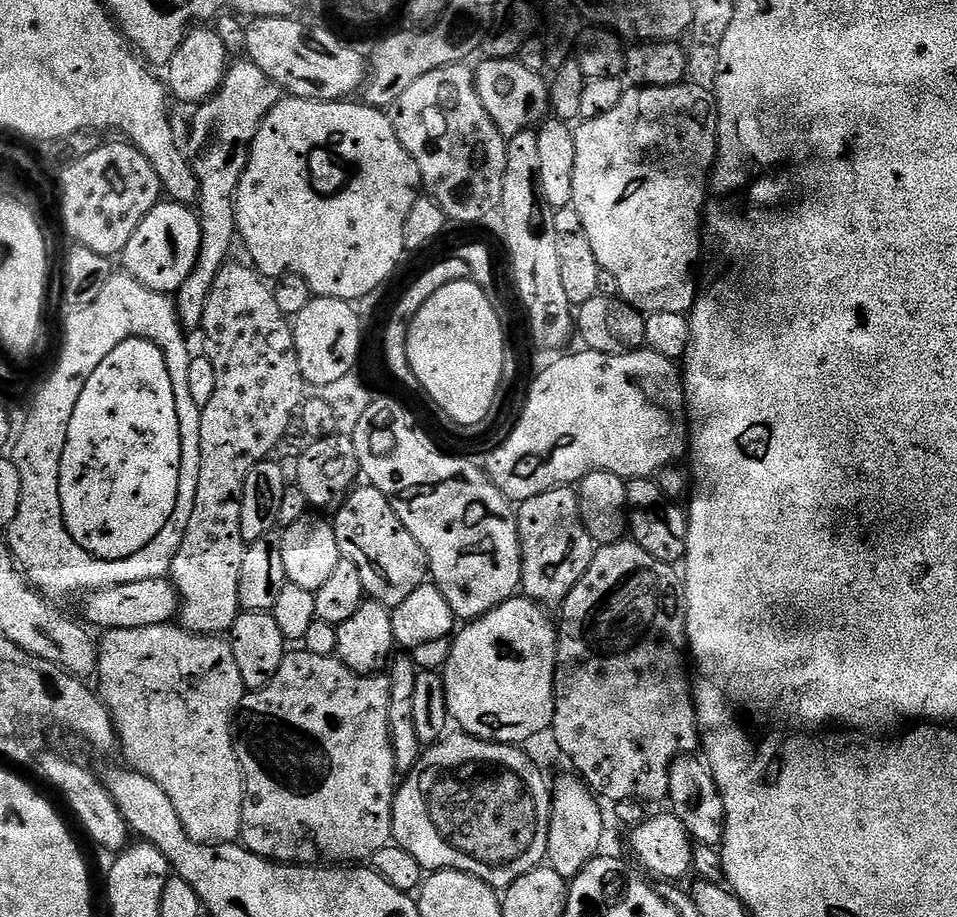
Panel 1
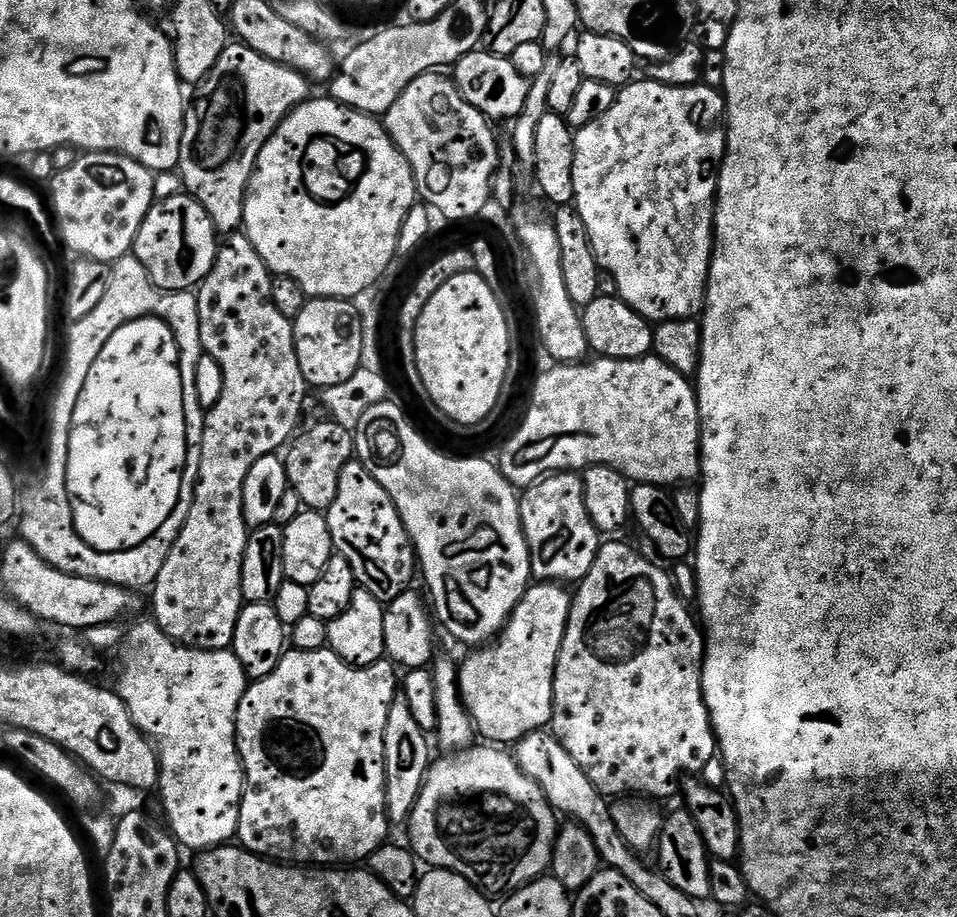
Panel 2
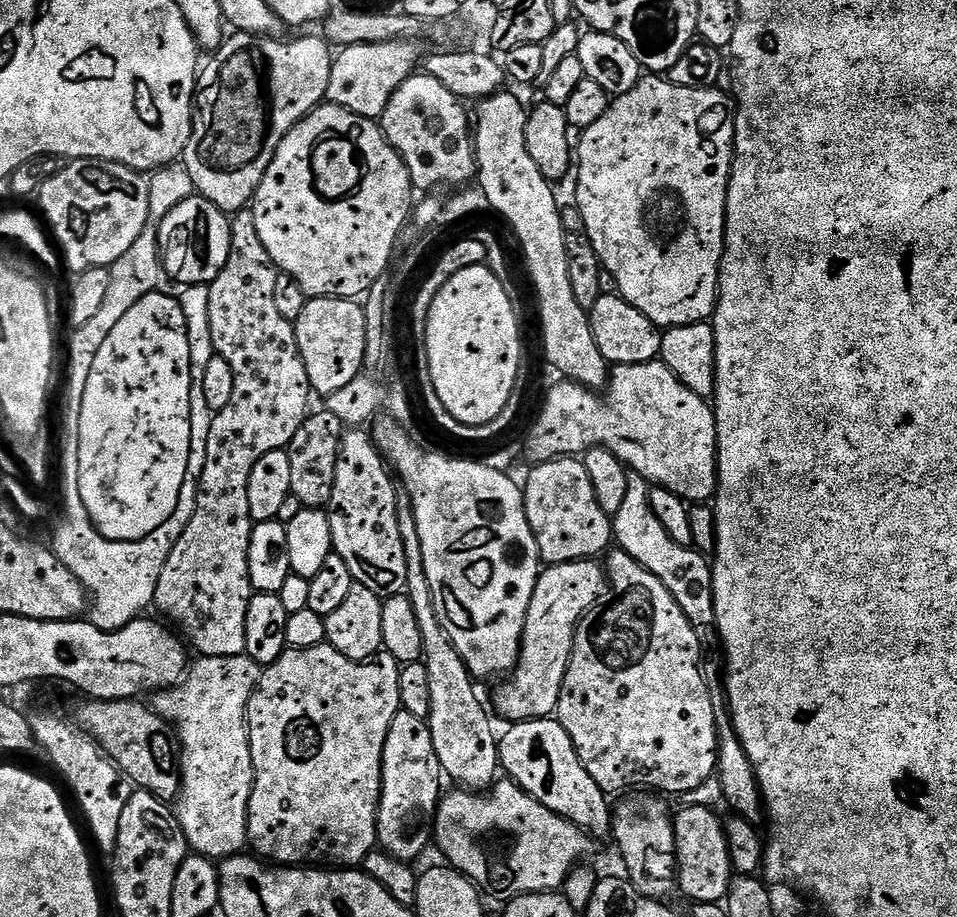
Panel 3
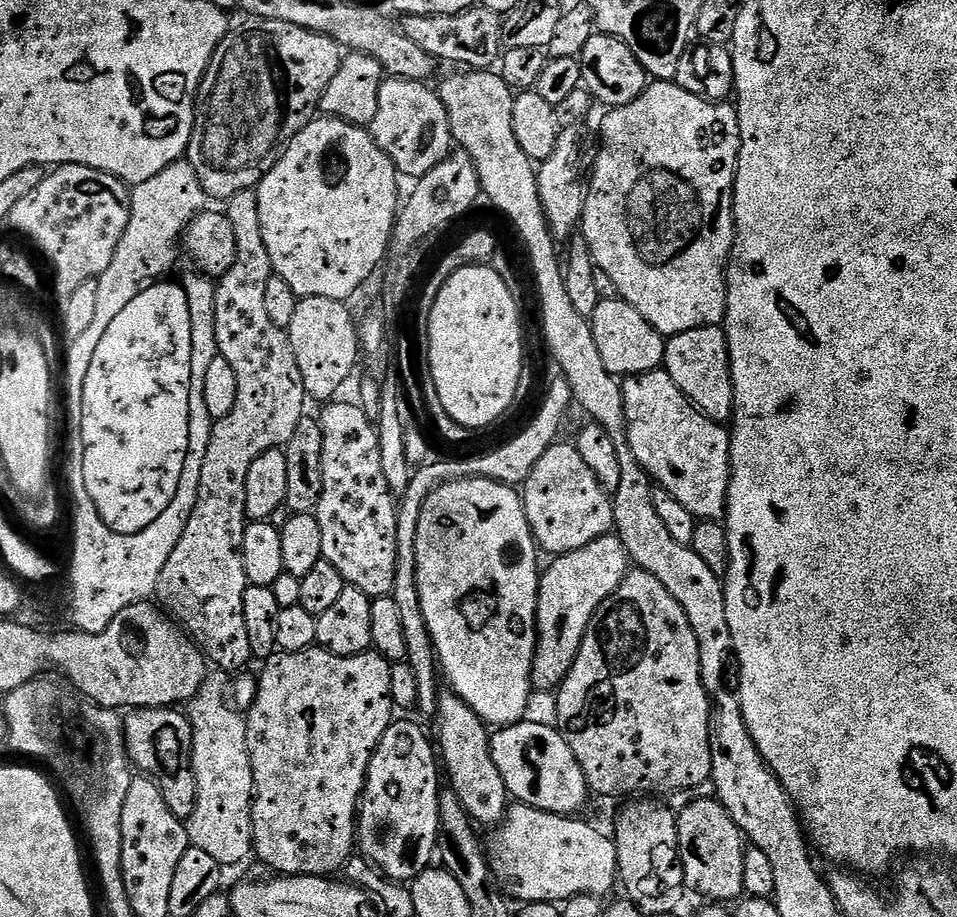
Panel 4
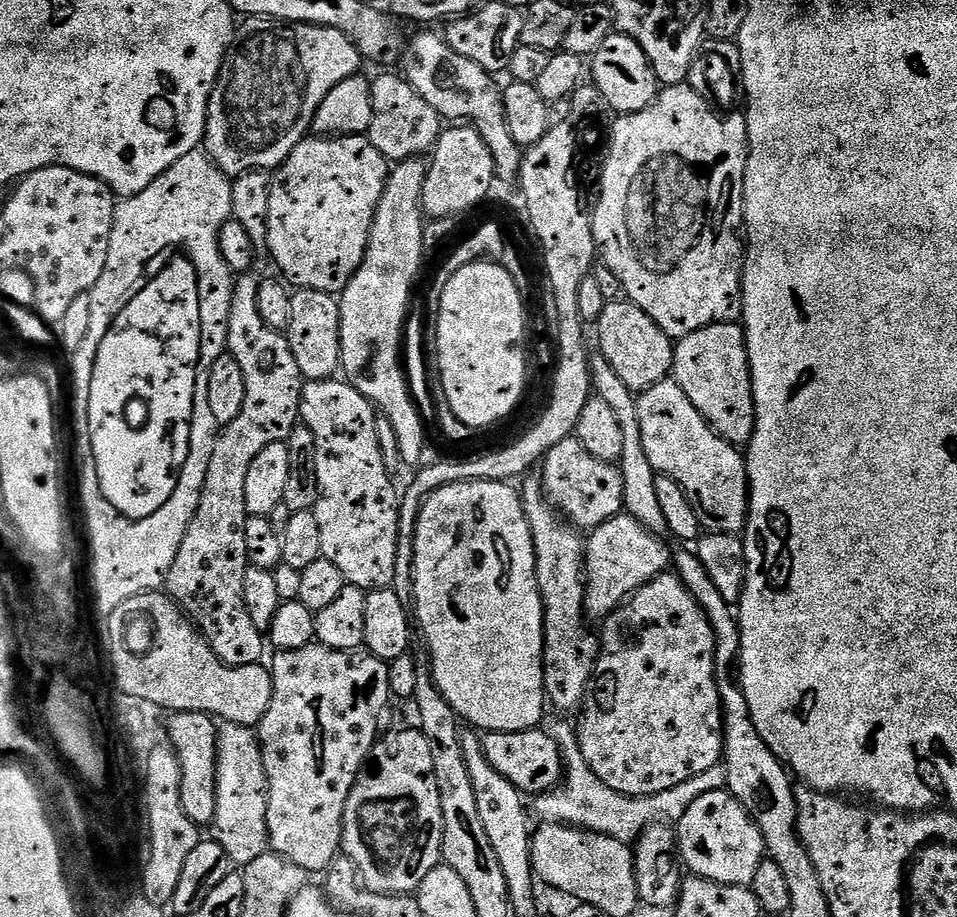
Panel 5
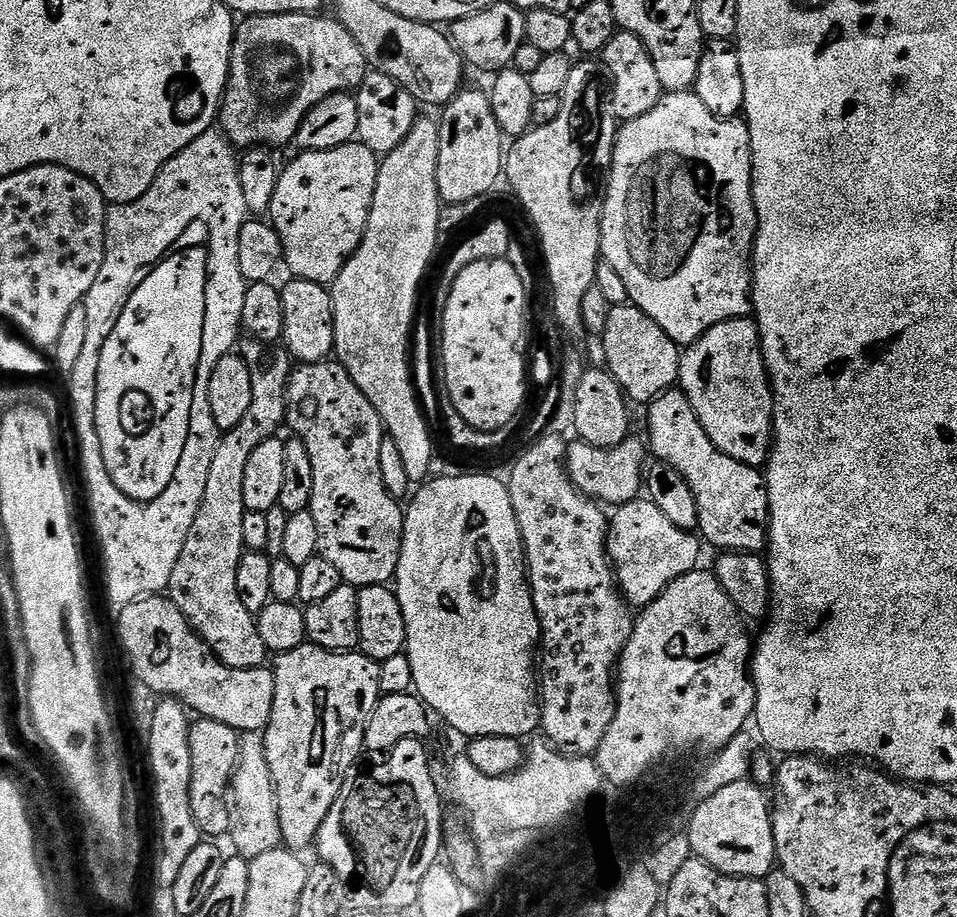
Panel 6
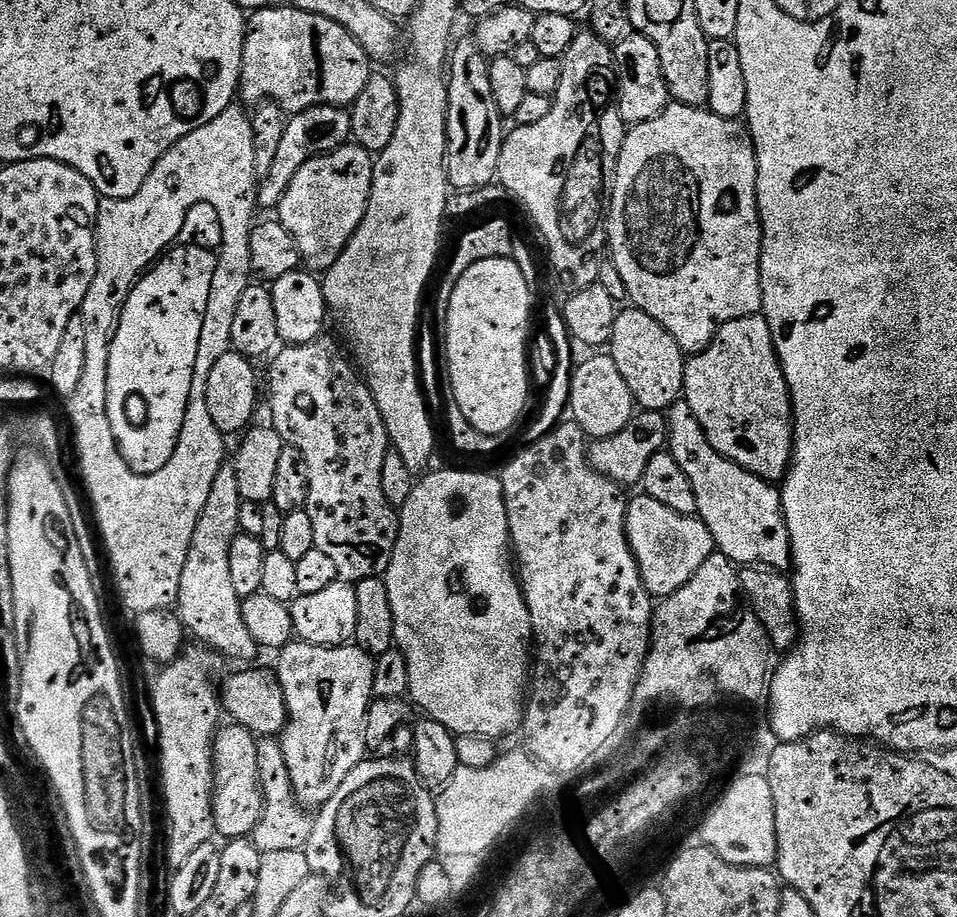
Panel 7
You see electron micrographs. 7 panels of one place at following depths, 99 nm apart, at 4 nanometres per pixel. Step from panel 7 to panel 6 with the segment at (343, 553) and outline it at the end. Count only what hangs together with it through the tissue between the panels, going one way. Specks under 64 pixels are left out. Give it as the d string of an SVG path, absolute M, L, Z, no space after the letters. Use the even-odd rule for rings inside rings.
M329 358L327 360L319 360L316 364L301 363L299 366L293 367L292 374L288 377L288 415L286 417L286 424L289 429L292 427L291 435L295 437L295 439L301 440L306 446L306 450L310 450L310 463L314 465L314 494L312 495L312 506L310 511L314 518L314 522L318 526L319 556L326 558L326 562L332 563L332 565L338 569L338 574L343 583L350 584L357 590L365 588L366 586L374 586L375 584L388 584L396 575L401 552L405 551L405 509L402 507L399 499L391 496L390 491L388 491L382 480L379 454L381 453L382 442L386 433L384 431L384 423L380 420L378 410L374 410L374 406L370 406L366 394L362 394L362 390L358 390L358 386L354 386L354 378L350 378L348 371L346 371L346 369L335 359Z

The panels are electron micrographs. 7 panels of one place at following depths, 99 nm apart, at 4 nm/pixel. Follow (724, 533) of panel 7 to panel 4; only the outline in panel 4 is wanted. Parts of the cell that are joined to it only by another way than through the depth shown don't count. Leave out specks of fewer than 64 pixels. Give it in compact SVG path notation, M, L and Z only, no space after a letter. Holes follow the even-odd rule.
M653 370L650 372L641 372L639 376L629 376L623 381L622 387L624 390L624 413L628 419L628 435L630 437L634 458L638 458L638 462L647 470L648 475L652 477L653 481L655 481L659 487L667 490L671 496L678 498L680 505L697 521L723 521L728 511L728 487L730 486L730 478L732 477L732 438L729 429L725 427L723 423L711 420L709 416L705 416L704 413L685 396L683 390L672 381L670 374L666 370Z

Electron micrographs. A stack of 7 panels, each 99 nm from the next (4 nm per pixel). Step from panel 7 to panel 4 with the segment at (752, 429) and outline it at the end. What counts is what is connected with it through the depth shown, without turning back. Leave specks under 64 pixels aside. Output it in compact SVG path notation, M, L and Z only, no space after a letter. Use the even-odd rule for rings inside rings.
M723 327L695 328L671 337L664 346L663 367L705 416L717 422L731 421L734 404L732 359L728 356L728 337Z

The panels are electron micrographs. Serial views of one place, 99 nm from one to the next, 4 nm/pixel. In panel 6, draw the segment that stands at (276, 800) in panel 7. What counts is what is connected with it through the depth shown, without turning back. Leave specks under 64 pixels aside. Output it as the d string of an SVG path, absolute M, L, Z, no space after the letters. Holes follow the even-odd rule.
M245 732L248 738L248 768L236 770L232 779L232 802L236 813L235 828L232 832L232 839L236 844L235 851L245 858L253 858L265 852L281 847L281 823L278 822L276 787L273 786L273 776L270 772L269 763L265 758L264 736L261 732Z

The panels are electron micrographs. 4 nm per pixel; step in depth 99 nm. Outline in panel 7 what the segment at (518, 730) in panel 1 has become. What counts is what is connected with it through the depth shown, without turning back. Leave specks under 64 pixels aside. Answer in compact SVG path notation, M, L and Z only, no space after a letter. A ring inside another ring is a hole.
M643 494L629 499L626 510L626 534L632 547L642 582L654 598L663 598L682 590L698 570L717 551L714 538L699 516L679 516L670 506L662 506L654 498Z

